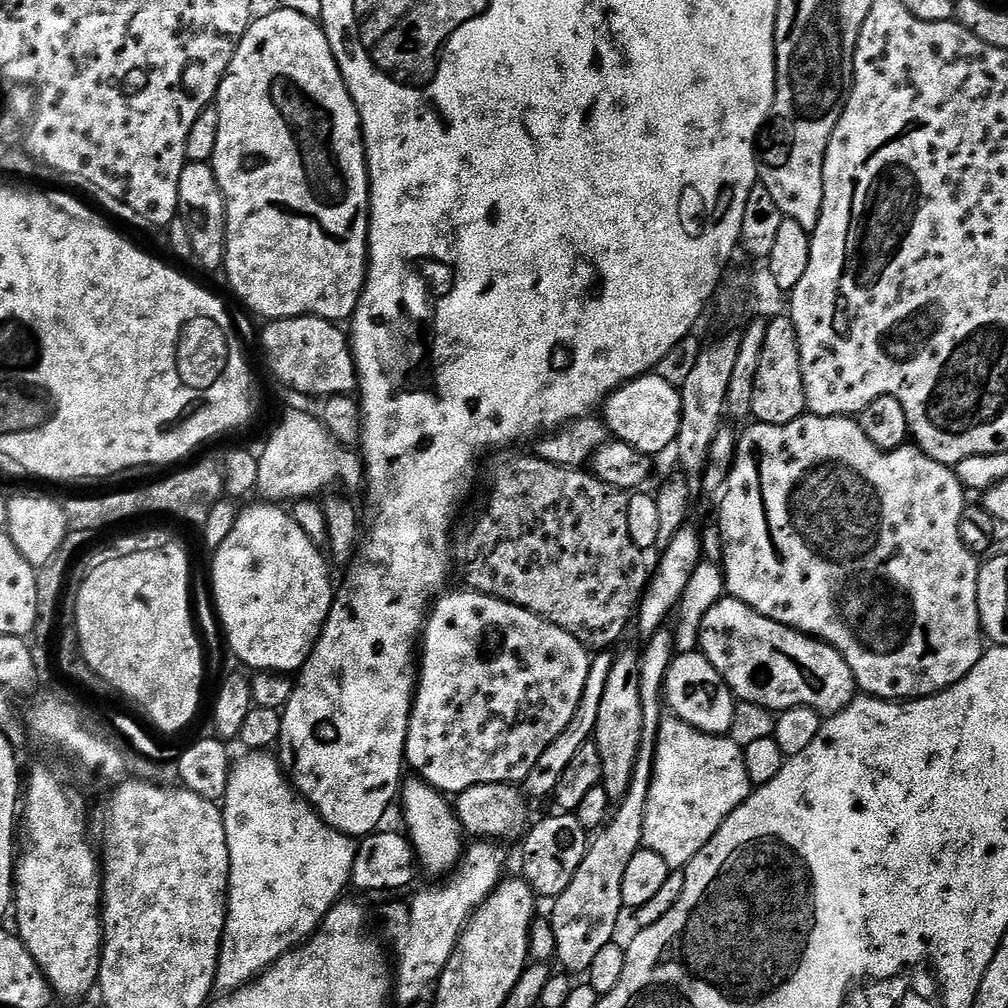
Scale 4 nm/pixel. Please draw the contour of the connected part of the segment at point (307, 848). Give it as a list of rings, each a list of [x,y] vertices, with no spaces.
[[[248,754],[245,760],[237,759],[228,783],[228,792],[222,801],[224,824],[229,829],[228,849],[232,859],[232,874],[228,890],[228,926],[220,953],[219,971],[233,973],[232,980],[236,984],[243,982],[243,974],[251,974],[251,968],[263,973],[268,970],[263,968],[270,967],[295,944],[303,945],[310,936],[308,928],[315,929],[323,925],[324,919],[343,897],[340,895],[356,864],[357,841],[336,828],[328,832],[330,826],[319,824],[310,814],[312,805],[298,794],[289,777],[287,780],[280,773],[279,766],[268,756],[271,755]]]

